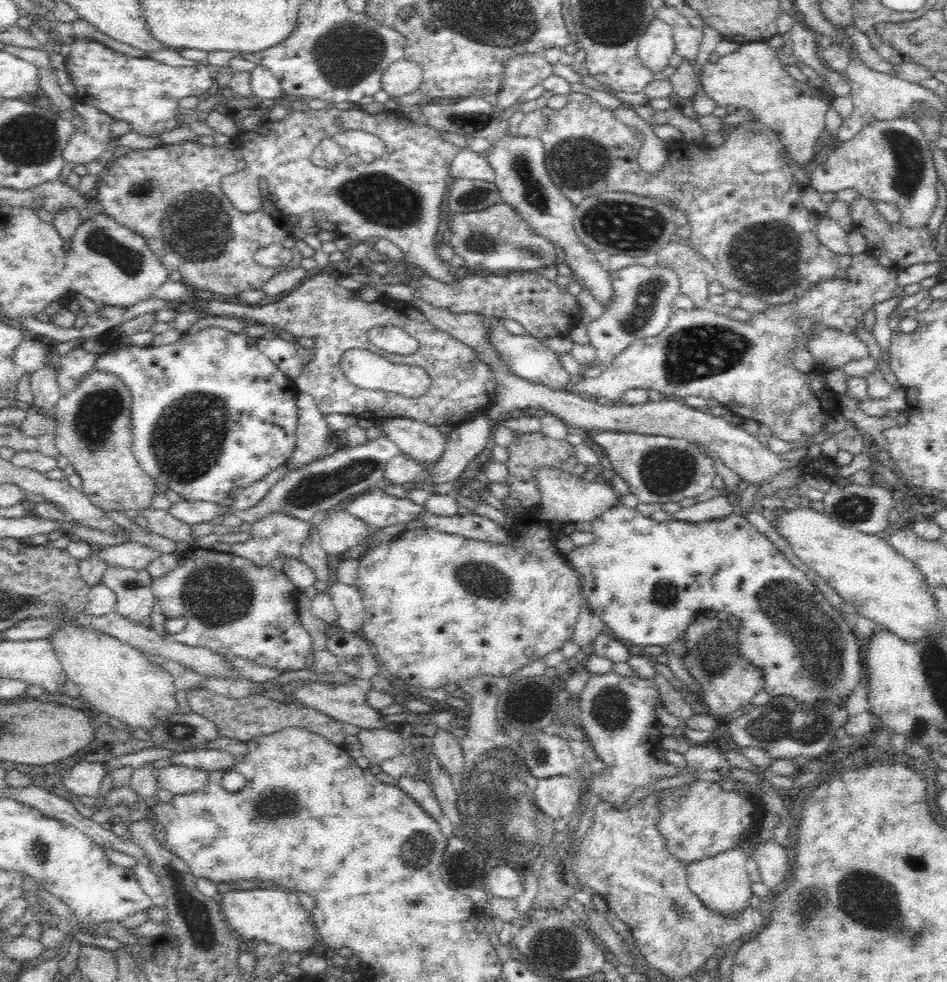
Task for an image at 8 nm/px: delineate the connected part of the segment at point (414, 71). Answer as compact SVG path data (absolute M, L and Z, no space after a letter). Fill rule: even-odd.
M404 58L392 63L392 66L384 71L382 90L395 99L418 90L422 81L423 70L420 65Z

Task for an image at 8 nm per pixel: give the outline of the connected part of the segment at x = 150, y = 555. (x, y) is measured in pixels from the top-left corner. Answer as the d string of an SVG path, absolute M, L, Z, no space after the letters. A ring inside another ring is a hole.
M130 540L98 548L96 552L108 567L130 570L146 570L148 564L158 555L156 551Z

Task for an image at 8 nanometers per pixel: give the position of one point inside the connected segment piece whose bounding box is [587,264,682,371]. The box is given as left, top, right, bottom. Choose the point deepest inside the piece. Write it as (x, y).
(643, 296)

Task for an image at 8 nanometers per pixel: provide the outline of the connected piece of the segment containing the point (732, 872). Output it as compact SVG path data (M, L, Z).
M741 847L729 850L712 858L705 858L686 867L689 889L707 906L708 909L731 919L743 910L750 908L753 882L746 869L749 853Z

